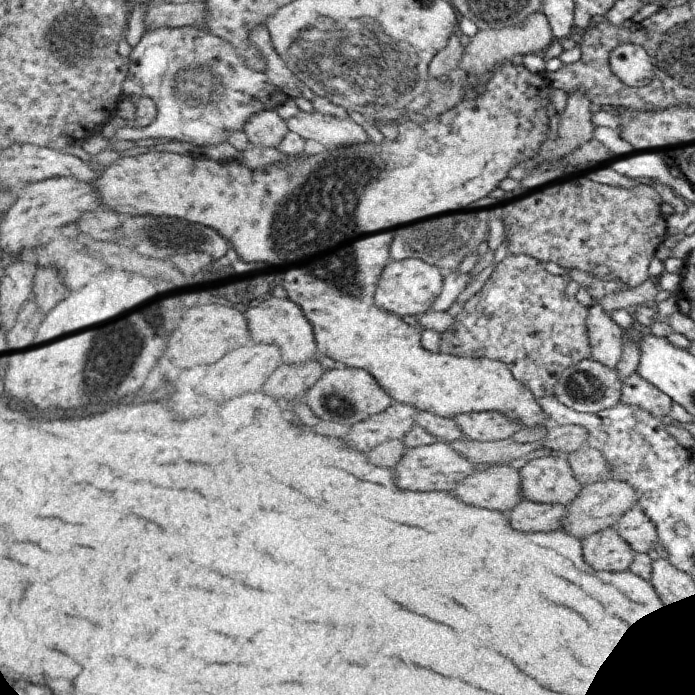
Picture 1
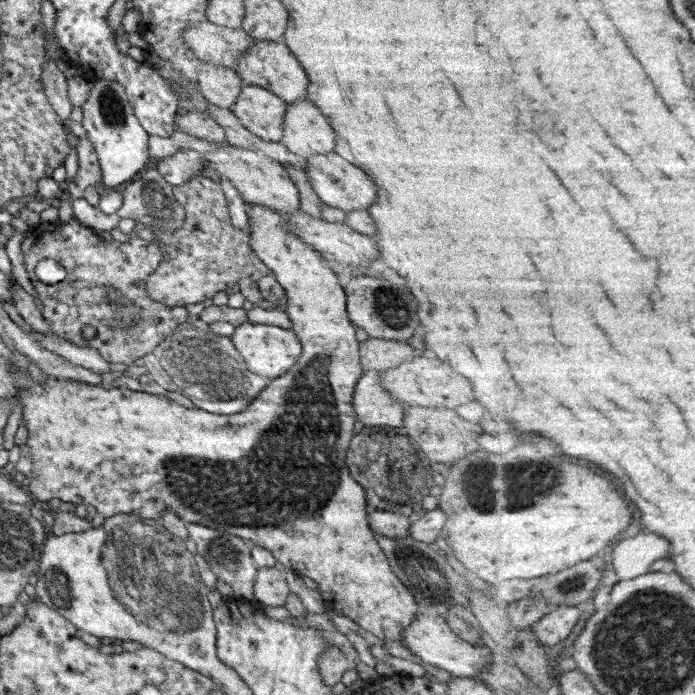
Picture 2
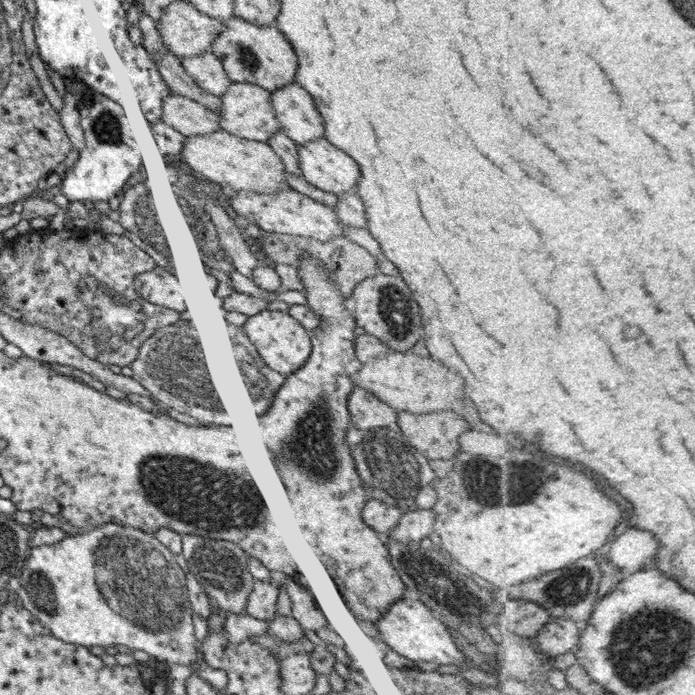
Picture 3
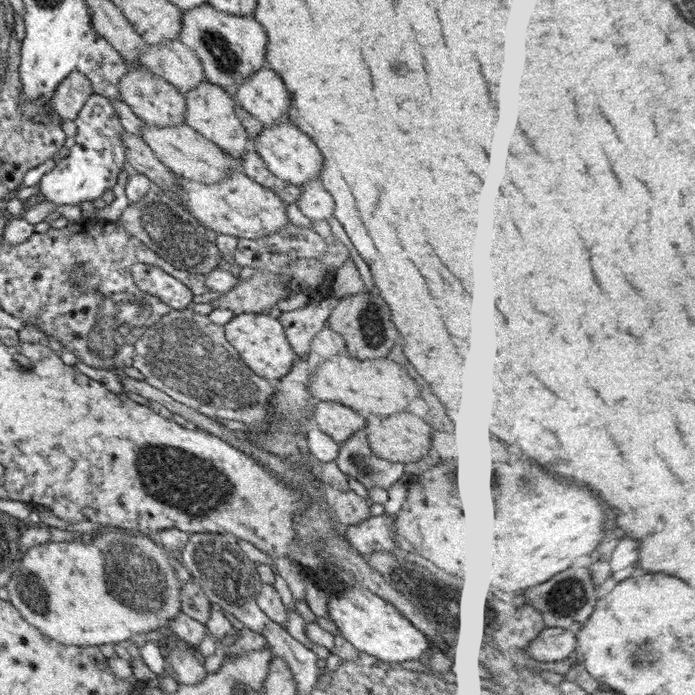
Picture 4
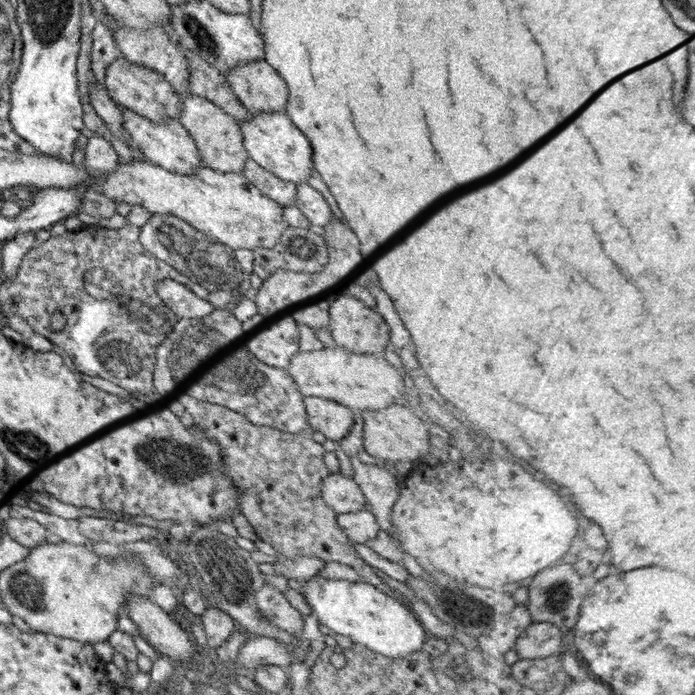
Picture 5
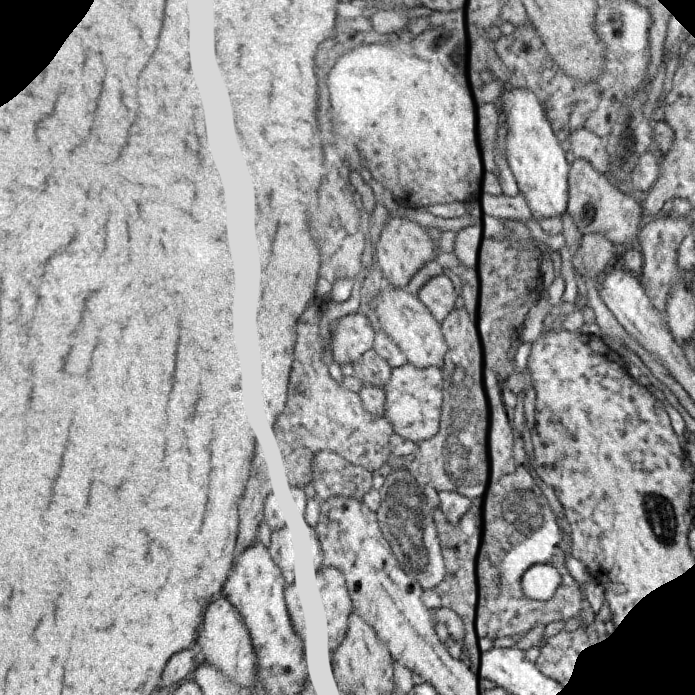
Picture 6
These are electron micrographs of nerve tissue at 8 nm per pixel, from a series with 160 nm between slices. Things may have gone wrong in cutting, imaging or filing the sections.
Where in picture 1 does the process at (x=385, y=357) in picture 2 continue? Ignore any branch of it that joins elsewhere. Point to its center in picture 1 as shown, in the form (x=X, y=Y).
(x=287, y=381)

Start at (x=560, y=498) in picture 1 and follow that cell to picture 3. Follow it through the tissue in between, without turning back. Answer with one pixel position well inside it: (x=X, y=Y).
(x=247, y=114)

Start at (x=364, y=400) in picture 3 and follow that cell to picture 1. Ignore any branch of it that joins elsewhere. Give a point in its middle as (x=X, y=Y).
(x=284, y=321)

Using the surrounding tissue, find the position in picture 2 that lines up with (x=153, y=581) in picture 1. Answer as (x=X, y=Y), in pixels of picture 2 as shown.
(x=648, y=281)

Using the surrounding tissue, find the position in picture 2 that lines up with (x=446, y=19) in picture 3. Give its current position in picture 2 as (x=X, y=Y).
(x=438, y=23)

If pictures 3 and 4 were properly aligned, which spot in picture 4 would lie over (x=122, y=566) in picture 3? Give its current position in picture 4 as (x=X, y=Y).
(x=124, y=560)

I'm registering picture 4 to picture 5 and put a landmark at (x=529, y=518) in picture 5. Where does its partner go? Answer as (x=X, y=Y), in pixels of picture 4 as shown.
(x=543, y=523)

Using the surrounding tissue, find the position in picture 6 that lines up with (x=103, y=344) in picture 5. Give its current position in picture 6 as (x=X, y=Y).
(x=524, y=528)

